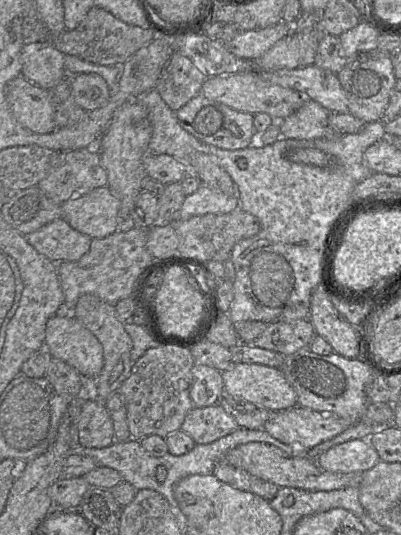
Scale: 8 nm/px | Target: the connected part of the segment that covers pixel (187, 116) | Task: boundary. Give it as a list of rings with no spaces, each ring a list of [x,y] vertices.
[[[199,93],[176,112],[181,126],[197,139],[221,149],[237,150],[248,147],[256,133],[254,115],[234,110]]]

